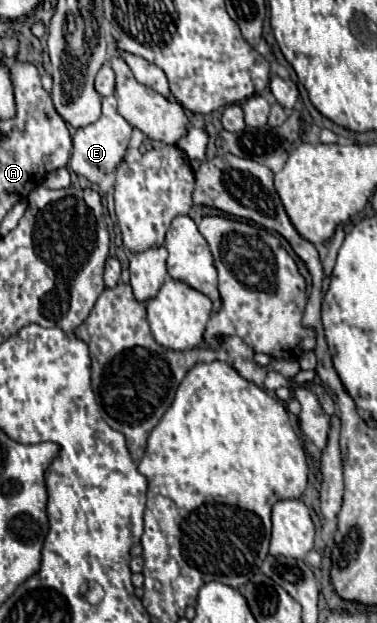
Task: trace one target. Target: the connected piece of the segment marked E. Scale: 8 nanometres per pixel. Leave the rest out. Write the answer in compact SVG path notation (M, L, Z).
M107 96L101 100L103 112L101 118L95 124L89 124L85 128L79 128L73 136L73 154L69 160L69 168L77 174L77 176L85 176L89 182L101 182L105 174L113 172L127 150L129 138L131 138L131 126L125 122L125 118L117 112L117 100L115 96Z

